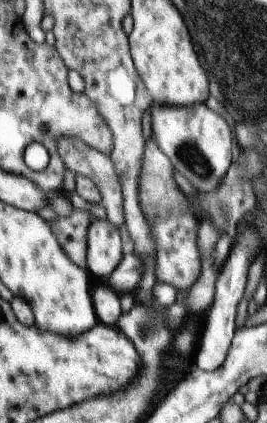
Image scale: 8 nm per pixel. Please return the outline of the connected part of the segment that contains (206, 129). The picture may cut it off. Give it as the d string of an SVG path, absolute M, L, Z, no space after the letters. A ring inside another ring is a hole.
M205 103L190 105L190 107L150 107L150 131L160 150L169 158L174 170L182 174L200 193L214 191L222 181L228 169L232 167L232 131L228 123L218 113L208 109Z

